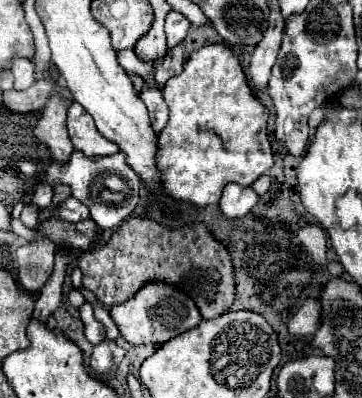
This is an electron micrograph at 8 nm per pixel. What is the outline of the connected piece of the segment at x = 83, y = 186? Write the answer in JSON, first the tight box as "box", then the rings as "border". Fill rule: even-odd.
{"box":[46,150,140,230],"border":[[[74,150],[70,156],[70,162],[66,166],[58,166],[54,162],[50,162],[46,166],[46,182],[48,184],[68,182],[72,188],[72,196],[90,208],[90,218],[102,230],[110,230],[110,228],[116,228],[118,224],[122,224],[134,212],[134,208],[138,204],[140,178],[134,174],[134,170],[130,170],[126,166],[126,160],[122,158],[122,154],[114,154],[114,156],[106,156],[106,158],[88,158],[82,152]],[[110,178],[120,178],[124,184],[124,190],[118,192],[118,190],[108,188]]]}

